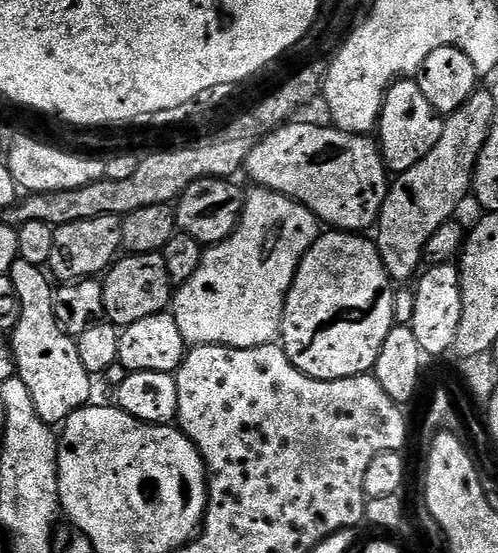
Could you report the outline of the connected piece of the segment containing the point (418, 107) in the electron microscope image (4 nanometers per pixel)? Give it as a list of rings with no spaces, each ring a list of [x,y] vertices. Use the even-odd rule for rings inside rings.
[[[403,77],[393,83],[382,100],[382,113],[378,116],[376,142],[382,149],[382,159],[391,172],[397,173],[412,169],[416,161],[432,153],[432,145],[440,141],[443,116],[424,97],[420,85],[410,77]]]

